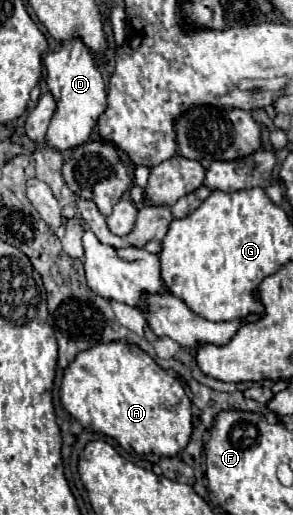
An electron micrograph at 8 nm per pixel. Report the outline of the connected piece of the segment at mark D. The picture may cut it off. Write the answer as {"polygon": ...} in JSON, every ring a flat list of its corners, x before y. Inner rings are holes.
{"polygon":[[79,40,65,42,59,52,49,52,43,64,47,68,47,88,57,102,57,112,51,120,45,140,55,150,65,152,89,140,97,118,107,108,107,92,93,54]]}

